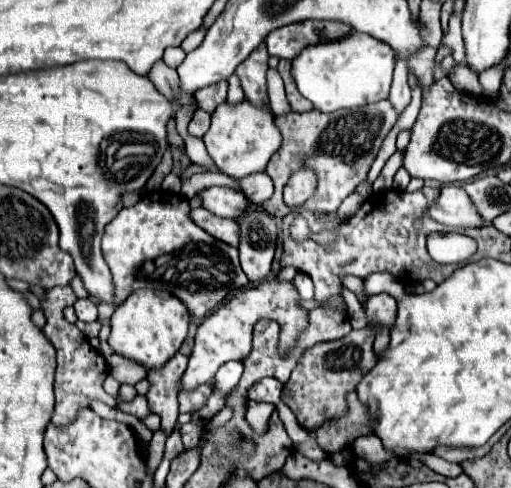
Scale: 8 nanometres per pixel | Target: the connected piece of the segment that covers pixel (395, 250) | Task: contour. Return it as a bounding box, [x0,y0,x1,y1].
[282,169,452,303]

